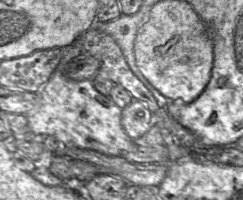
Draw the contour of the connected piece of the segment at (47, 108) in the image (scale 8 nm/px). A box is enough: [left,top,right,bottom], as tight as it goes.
[26,42,133,156]

